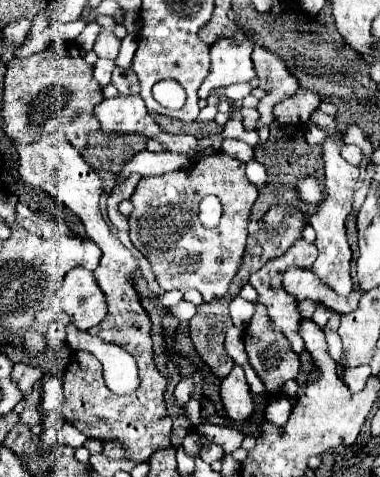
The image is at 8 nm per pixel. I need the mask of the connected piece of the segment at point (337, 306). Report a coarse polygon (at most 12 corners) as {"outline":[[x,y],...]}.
{"outline":[[290,267],[282,285],[298,301],[312,299],[336,313],[358,307],[362,289],[342,297],[310,269]]}

